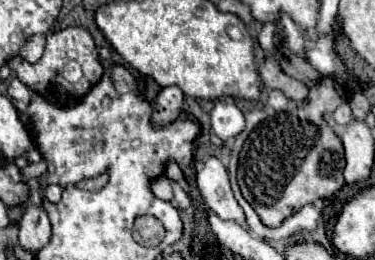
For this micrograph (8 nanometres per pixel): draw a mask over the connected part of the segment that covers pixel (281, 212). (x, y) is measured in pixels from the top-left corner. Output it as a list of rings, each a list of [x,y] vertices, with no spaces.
[[[323,79],[311,89],[301,115],[297,111],[273,113],[251,131],[239,155],[237,179],[243,197],[267,227],[279,227],[301,207],[317,199],[331,199],[345,185],[343,143],[323,117],[345,101],[347,95],[335,81]]]

